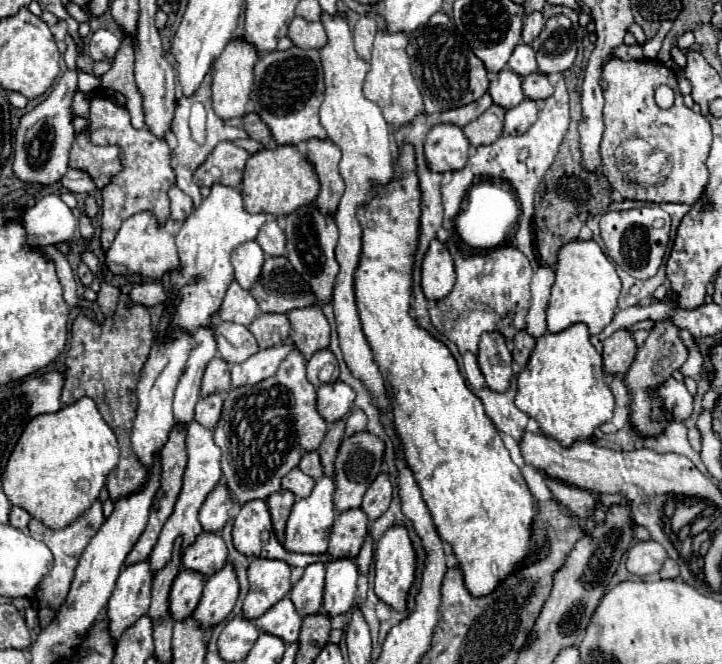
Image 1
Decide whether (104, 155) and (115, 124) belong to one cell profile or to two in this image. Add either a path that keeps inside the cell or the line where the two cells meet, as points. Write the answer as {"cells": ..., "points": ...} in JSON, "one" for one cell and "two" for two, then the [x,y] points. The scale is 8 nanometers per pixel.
{"cells":"two","points":[[88,131],[92,144],[100,146],[117,145],[121,151],[123,170],[118,172],[101,189]]}

